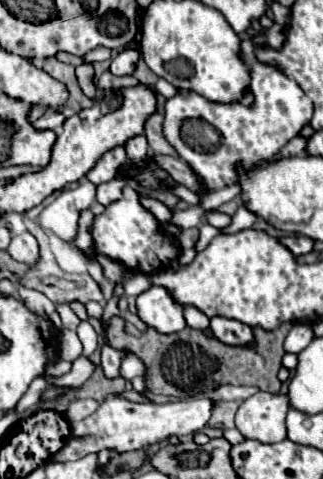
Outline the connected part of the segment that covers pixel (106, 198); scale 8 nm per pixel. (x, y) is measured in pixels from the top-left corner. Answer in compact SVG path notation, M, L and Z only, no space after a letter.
M125 176L125 178L121 178L121 180L111 180L111 182L101 184L101 186L97 188L97 202L103 204L103 206L107 206L111 200L121 199L123 197L123 184L129 182L129 180L133 180L133 178L131 178L131 176Z

